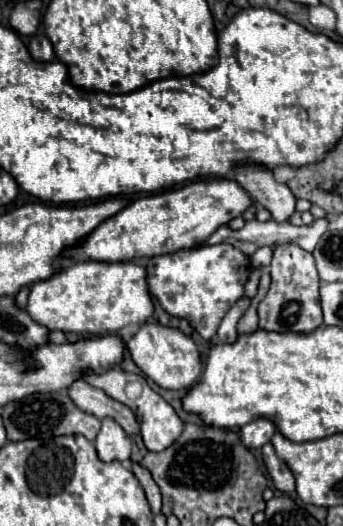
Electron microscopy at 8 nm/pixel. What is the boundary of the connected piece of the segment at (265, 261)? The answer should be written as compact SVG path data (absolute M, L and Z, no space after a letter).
M259 247L253 255L251 255L251 265L253 267L267 267L271 263L271 247Z

